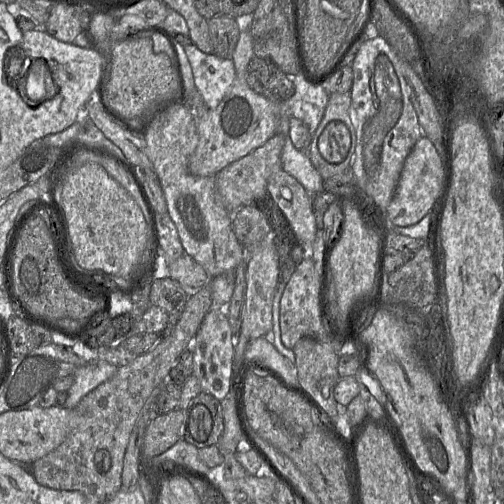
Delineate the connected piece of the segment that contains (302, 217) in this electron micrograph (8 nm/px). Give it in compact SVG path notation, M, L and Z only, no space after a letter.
M281 169L268 181L267 196L283 211L297 239L303 246L303 259L313 259L317 222L312 197L289 173Z

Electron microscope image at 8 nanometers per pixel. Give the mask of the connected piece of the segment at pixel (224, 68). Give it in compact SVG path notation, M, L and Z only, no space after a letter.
M194 43L184 46L192 68L195 85L209 110L215 109L236 78L232 59L206 54Z

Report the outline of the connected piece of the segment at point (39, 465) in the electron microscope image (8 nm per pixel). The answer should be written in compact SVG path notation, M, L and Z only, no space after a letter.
M211 280L188 297L181 318L168 337L149 352L118 367L111 379L69 409L69 432L65 441L29 467L40 485L55 490L78 491L96 503L108 502L122 489L124 457L133 428L145 402L166 381L180 354L185 349L192 351L194 336L211 309Z

